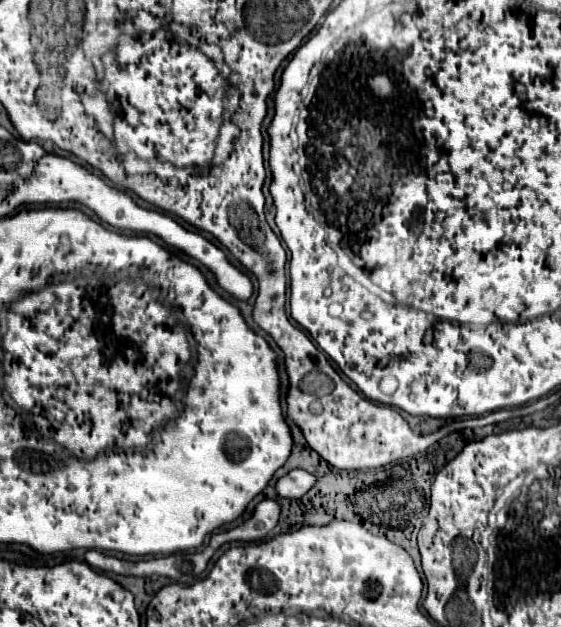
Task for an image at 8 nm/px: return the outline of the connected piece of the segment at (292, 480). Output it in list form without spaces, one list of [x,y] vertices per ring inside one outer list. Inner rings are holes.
[[[294,469],[288,475],[280,477],[276,483],[276,489],[280,493],[280,497],[292,497],[292,499],[300,499],[304,497],[314,485],[316,485],[316,475],[302,471],[302,469]]]

